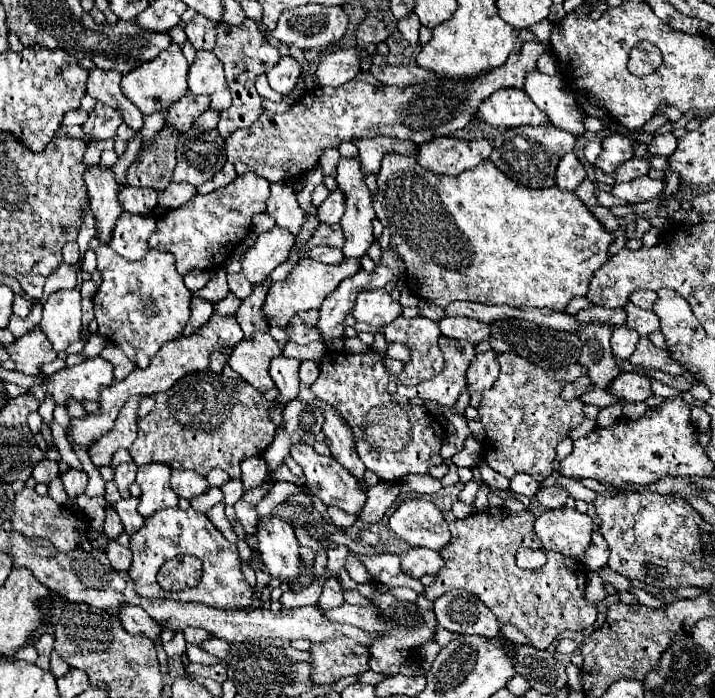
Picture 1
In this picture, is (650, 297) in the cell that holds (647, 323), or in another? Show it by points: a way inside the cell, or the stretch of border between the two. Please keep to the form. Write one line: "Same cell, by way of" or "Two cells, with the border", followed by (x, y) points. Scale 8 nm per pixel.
Two cells, with the border (631, 302), (640, 309), (645, 309), (646, 311), (653, 311)

